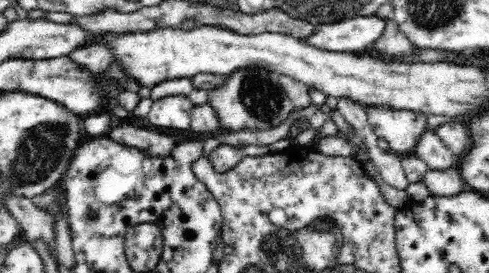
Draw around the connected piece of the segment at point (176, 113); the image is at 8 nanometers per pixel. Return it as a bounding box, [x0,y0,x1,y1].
[148,96,193,130]

